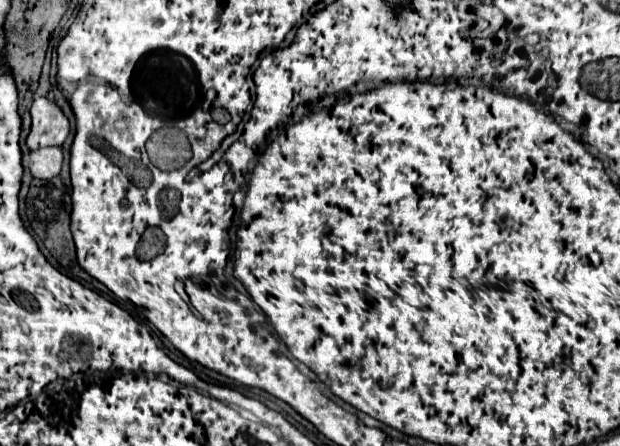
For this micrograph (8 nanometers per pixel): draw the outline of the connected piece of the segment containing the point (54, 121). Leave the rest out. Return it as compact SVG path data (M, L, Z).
M38 97L32 103L30 115L32 115L32 129L26 143L32 151L38 147L64 143L64 139L70 133L70 121L56 101L48 97Z

